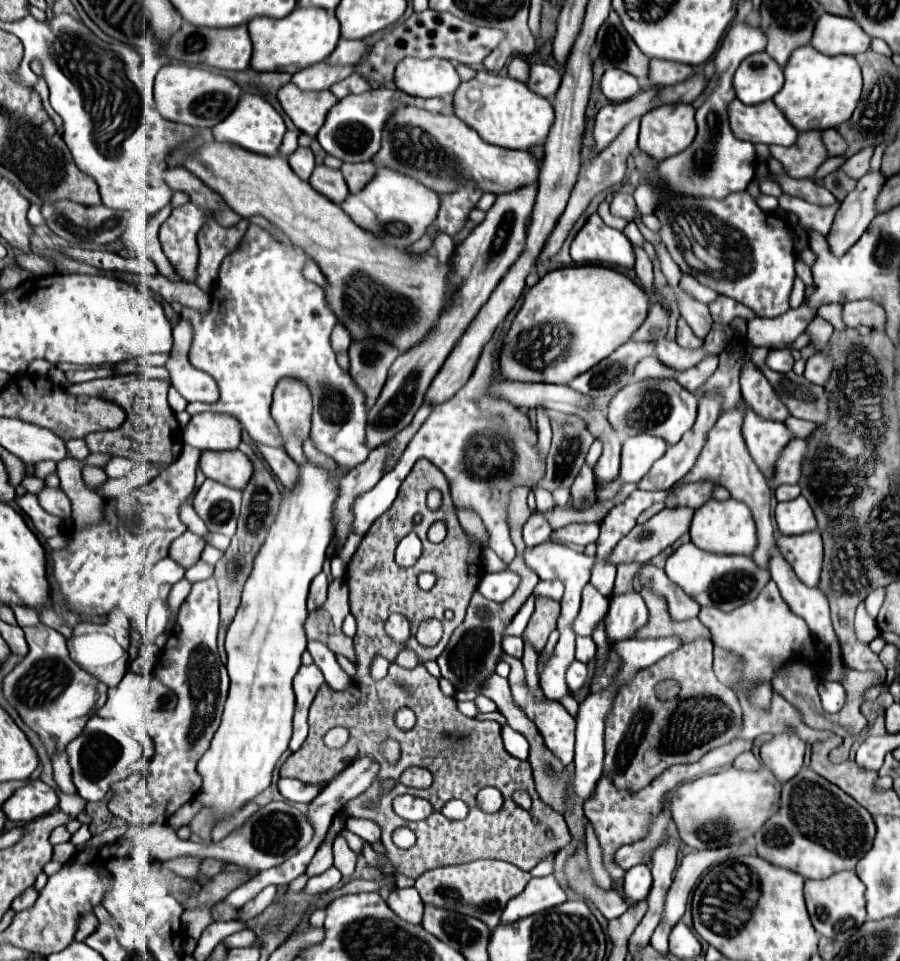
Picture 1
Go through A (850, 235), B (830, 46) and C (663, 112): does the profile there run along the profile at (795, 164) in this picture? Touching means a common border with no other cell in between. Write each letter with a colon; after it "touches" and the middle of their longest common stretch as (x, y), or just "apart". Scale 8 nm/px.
A: apart
B: apart
C: apart

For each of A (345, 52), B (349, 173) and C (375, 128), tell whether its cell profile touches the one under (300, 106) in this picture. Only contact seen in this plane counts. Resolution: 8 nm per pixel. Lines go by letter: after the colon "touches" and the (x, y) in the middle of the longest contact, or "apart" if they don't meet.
A: apart
B: apart
C: touches (325, 117)

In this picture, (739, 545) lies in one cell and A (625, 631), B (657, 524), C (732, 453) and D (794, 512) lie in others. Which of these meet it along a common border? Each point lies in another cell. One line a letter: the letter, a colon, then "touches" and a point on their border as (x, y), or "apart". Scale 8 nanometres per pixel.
A: apart
B: touches (691, 520)
C: touches (753, 520)
D: apart

